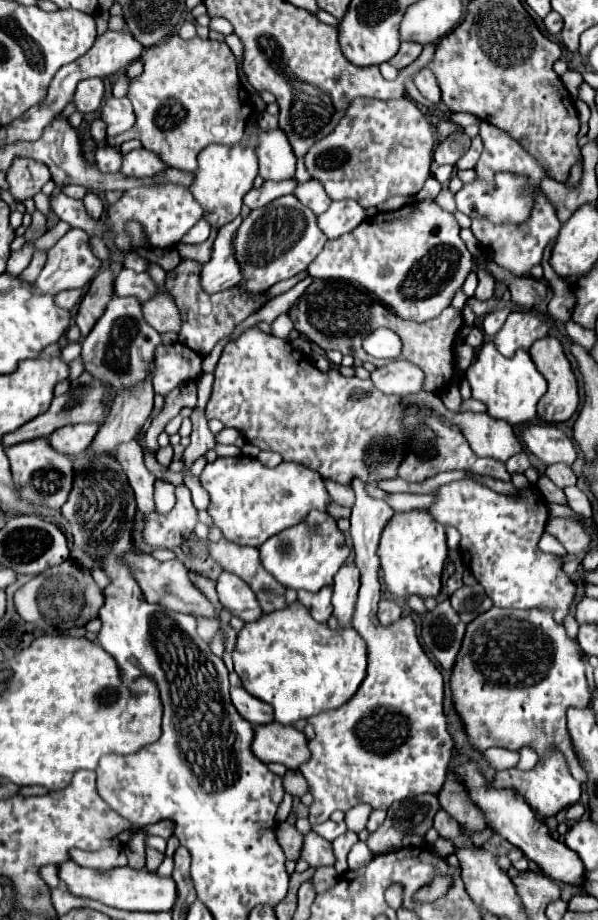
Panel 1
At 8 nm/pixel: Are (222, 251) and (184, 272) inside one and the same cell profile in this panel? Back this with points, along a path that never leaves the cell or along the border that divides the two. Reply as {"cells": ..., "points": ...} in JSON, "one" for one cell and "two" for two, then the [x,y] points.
{"cells":"two","points":[[202,264],[200,272],[201,287],[209,295],[238,286]]}

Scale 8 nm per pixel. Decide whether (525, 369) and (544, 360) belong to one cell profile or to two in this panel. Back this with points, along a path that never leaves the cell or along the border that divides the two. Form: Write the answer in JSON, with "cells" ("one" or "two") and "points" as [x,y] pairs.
{"cells":"two","points":[[528,350],[533,363],[535,363],[535,367],[537,367],[537,371],[543,375],[548,385],[547,392],[538,402],[536,408],[537,417]]}

